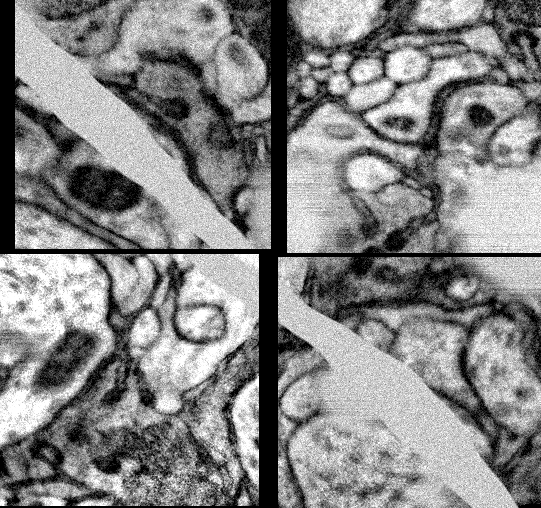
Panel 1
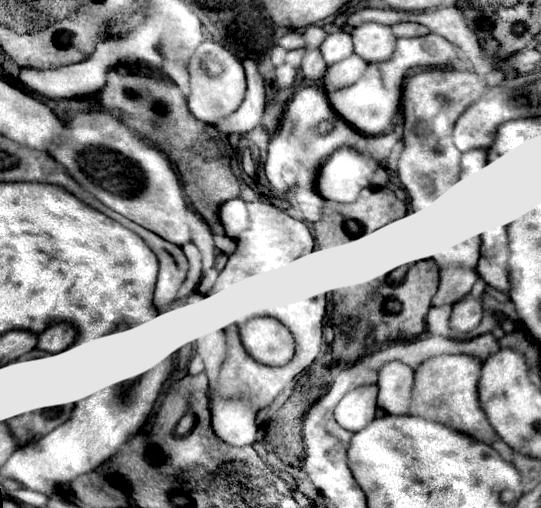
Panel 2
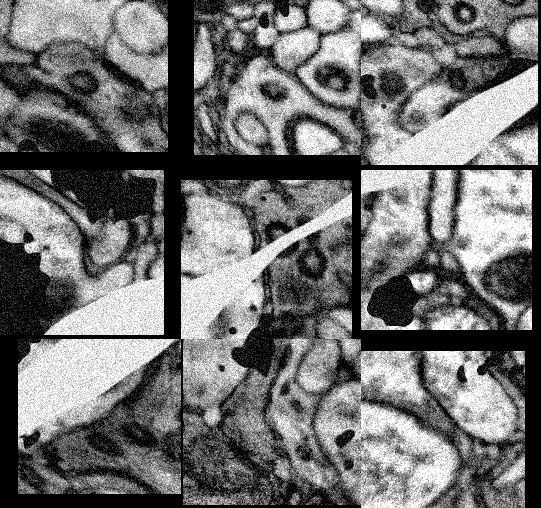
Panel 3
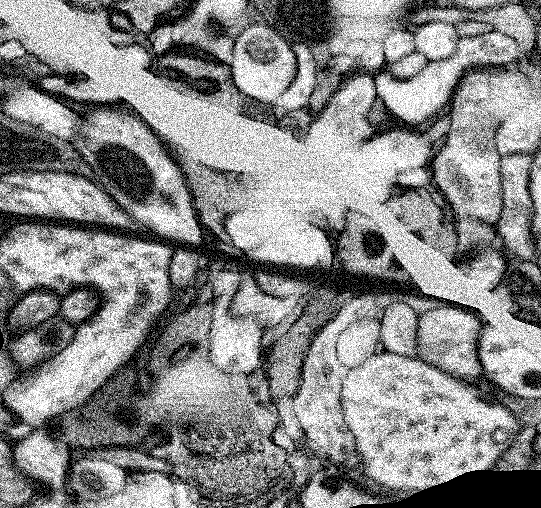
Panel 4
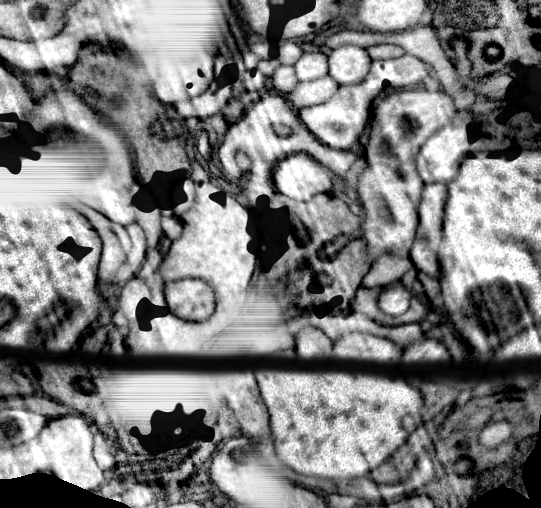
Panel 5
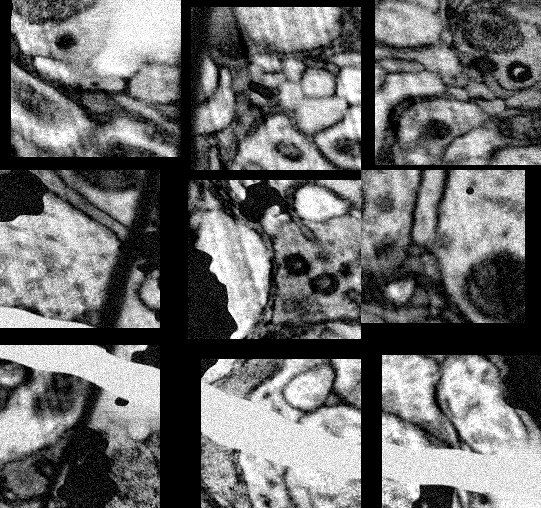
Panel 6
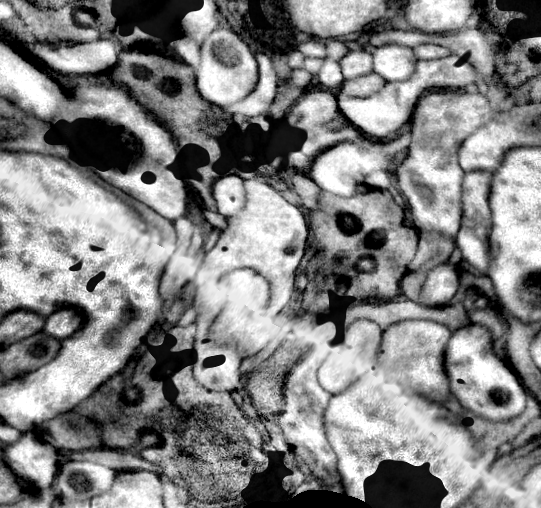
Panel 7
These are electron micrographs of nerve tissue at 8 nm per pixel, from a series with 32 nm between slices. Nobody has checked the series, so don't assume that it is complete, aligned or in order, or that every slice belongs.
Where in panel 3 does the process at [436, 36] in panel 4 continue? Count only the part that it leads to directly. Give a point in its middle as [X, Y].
[326, 15]

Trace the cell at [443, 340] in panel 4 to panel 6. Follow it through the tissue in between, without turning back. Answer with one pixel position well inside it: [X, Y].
[401, 382]

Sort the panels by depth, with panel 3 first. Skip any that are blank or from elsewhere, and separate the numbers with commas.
3, 6, 1, 5, 2, 7, 4

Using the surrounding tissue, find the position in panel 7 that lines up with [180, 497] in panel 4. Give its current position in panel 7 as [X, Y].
[170, 497]

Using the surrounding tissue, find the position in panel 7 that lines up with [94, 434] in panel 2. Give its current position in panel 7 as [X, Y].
[76, 374]

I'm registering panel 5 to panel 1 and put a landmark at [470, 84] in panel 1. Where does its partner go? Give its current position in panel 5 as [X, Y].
[404, 90]

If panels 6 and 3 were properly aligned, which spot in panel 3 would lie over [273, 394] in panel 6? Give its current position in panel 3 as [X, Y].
[289, 385]

